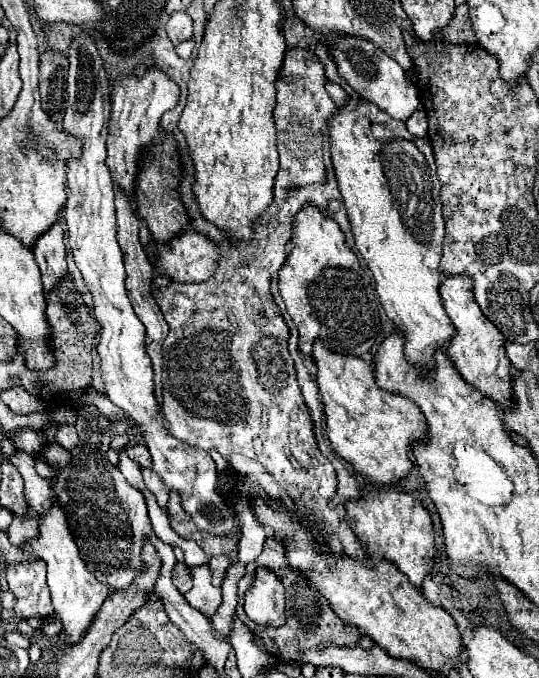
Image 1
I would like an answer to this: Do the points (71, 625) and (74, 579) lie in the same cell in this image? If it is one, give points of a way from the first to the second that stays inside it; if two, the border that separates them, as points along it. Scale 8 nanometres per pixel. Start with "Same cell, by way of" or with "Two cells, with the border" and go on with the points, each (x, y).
Same cell, by way of (71, 596)

